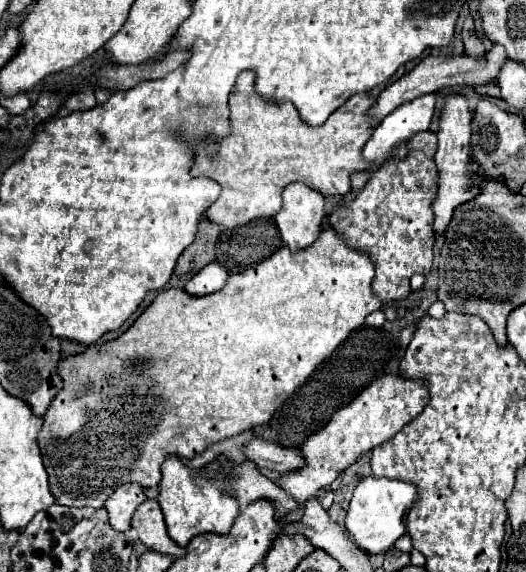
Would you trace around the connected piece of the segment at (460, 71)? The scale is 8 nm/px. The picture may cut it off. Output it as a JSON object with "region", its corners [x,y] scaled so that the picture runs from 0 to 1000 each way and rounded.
{"region":[[[939,77],[939,84],[932,91],[924,91],[920,105],[901,105],[894,98],[863,98],[863,101],[848,101],[848,98],[810,98],[783,126],[768,129],[760,140],[753,140],[745,150],[738,150],[719,171],[715,178],[703,185],[703,210],[722,217],[726,206],[734,206],[734,199],[741,199],[757,182],[768,182],[772,175],[787,175],[802,164],[817,164],[829,161],[837,154],[848,150],[867,150],[867,147],[890,147],[890,150],[905,150],[905,147],[924,147],[943,140],[951,115],[962,105],[962,87],[958,80]]]}

